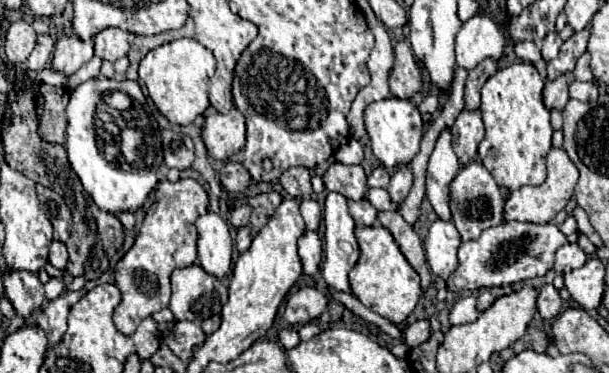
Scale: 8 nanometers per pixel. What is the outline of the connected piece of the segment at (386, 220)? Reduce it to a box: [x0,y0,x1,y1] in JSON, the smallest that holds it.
[379,212,431,290]

